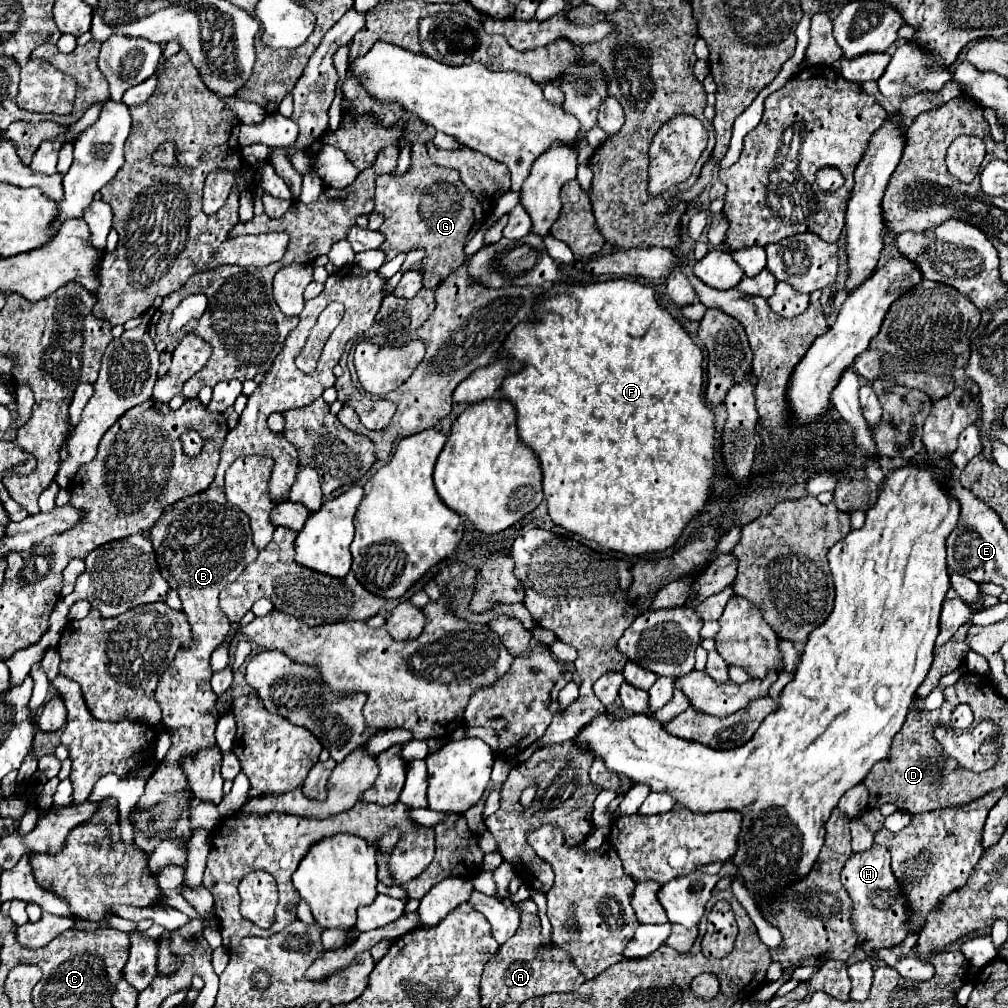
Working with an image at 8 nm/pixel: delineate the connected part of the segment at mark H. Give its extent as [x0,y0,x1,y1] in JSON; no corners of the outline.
[842,844,908,956]

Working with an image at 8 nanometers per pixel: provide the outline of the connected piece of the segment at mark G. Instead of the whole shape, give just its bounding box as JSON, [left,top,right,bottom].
[374,142,486,290]

